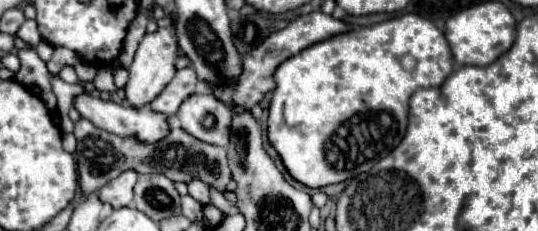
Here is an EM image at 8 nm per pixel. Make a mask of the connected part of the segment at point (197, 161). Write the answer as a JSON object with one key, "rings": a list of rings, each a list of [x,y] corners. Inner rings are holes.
{"rings":[[[79,119],[75,123],[73,133],[77,137],[75,159],[79,163],[79,183],[81,183],[83,195],[89,195],[89,193],[101,189],[105,183],[113,181],[119,173],[123,173],[127,169],[135,169],[137,173],[163,173],[171,181],[183,181],[183,183],[189,183],[191,179],[197,177],[197,179],[205,181],[209,187],[219,187],[219,191],[229,201],[235,201],[235,193],[225,193],[225,185],[227,185],[227,181],[231,181],[225,147],[217,147],[217,145],[199,141],[183,129],[171,129],[169,137],[165,137],[163,141],[159,141],[155,145],[145,145],[131,137],[121,139],[113,133],[97,129],[87,119]]]}

